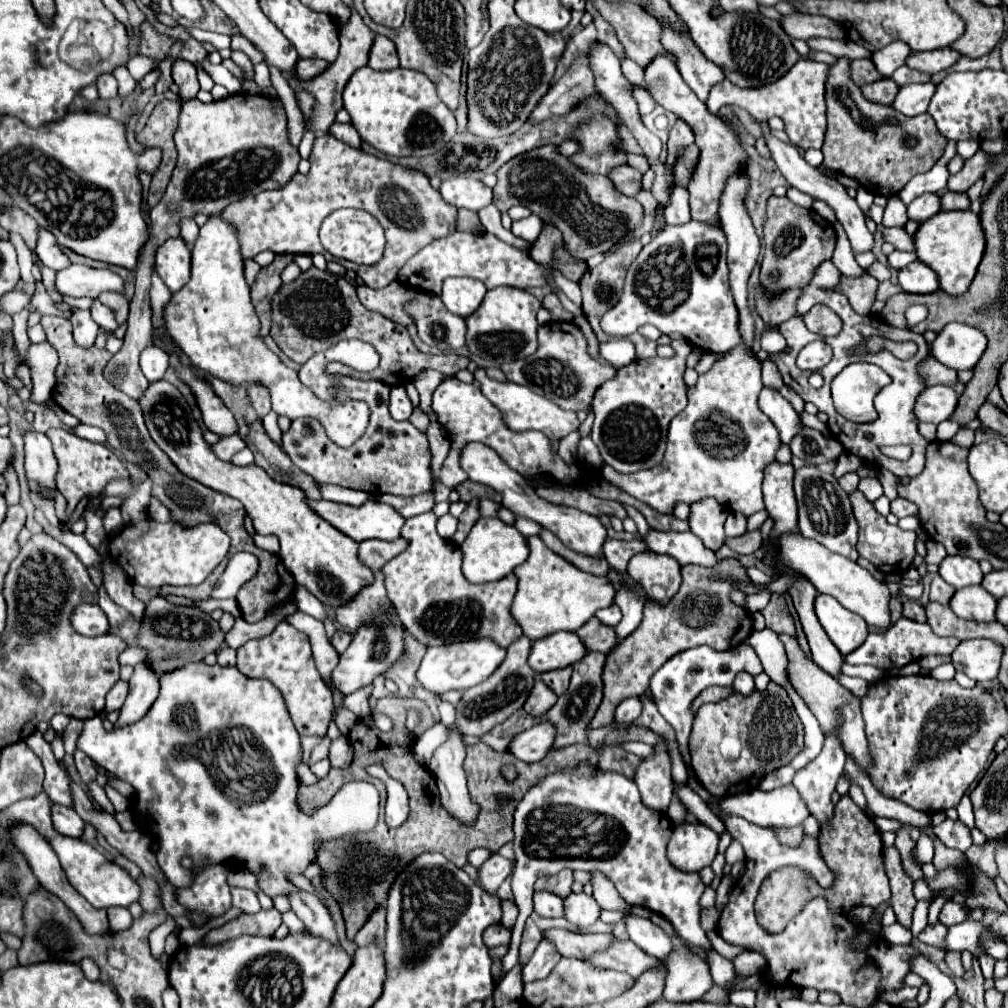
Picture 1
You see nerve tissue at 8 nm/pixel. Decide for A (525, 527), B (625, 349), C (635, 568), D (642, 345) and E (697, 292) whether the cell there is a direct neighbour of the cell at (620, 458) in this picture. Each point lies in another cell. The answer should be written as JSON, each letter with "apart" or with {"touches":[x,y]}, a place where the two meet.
{"A":"apart","B":{"touches":[627,364]},"C":"apart","D":{"touches":[646,358]},"E":{"touches":[688,342]}}

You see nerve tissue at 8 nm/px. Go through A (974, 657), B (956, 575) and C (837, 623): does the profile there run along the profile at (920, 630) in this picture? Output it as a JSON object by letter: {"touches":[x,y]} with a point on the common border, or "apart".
{"A":{"touches":[955,648]},"B":"apart","C":{"touches":[858,647]}}

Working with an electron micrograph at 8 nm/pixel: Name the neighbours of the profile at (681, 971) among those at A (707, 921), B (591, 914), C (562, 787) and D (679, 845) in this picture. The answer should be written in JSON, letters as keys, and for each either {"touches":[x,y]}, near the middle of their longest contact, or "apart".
{"A":"apart","B":"apart","C":{"touches":[670,922]},"D":"apart"}

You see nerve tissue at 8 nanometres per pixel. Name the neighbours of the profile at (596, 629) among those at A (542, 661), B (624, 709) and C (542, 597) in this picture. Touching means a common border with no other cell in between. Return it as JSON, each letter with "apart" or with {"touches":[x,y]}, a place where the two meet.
{"A":{"touches":[581,642]},"B":"apart","C":{"touches":[585,623]}}

